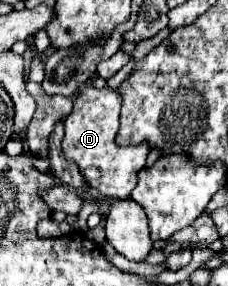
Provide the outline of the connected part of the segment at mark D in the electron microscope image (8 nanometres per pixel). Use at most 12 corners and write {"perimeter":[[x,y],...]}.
{"perimeter":[[83,87],[63,151],[85,181],[127,199],[149,147],[117,145],[119,89]]}

